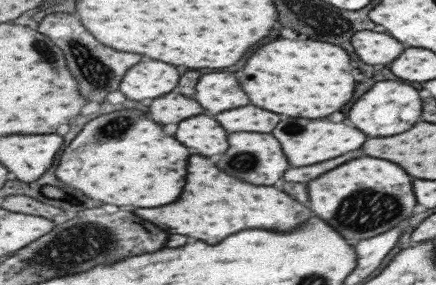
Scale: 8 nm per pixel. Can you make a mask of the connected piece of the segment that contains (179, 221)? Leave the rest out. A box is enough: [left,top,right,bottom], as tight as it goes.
[135,156,313,244]

